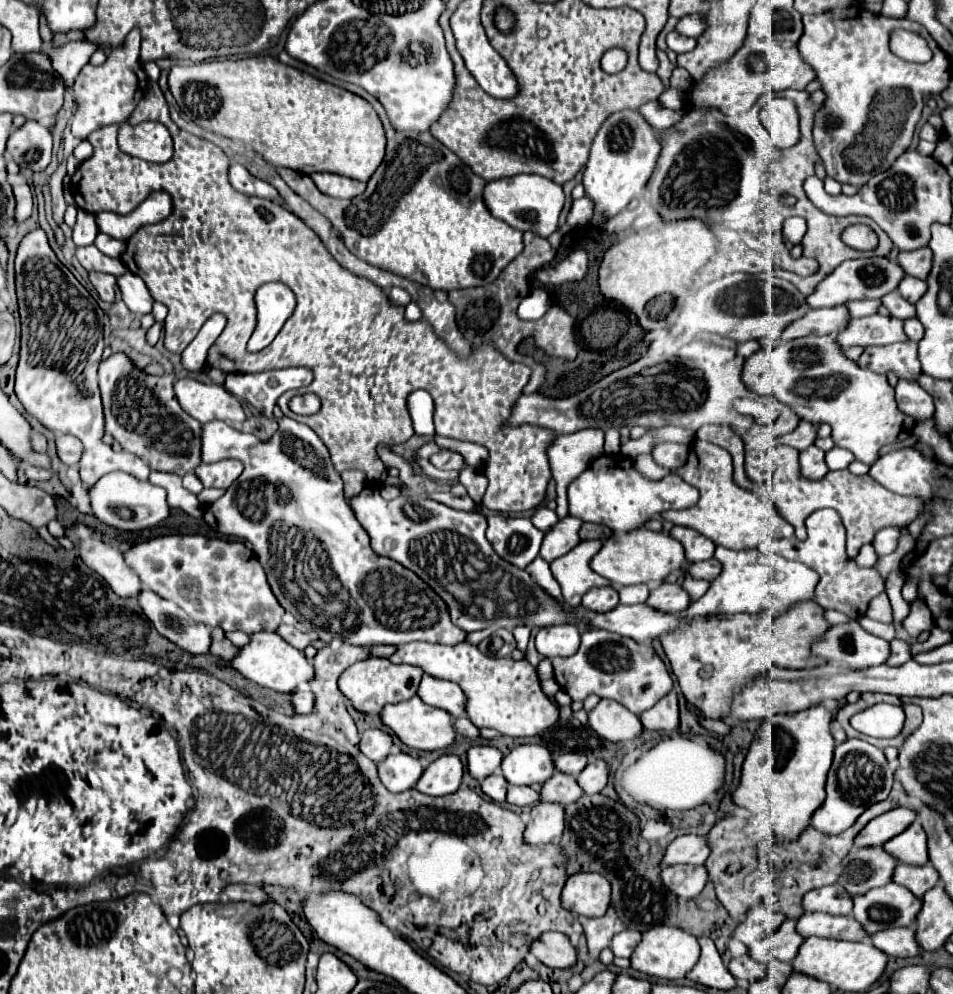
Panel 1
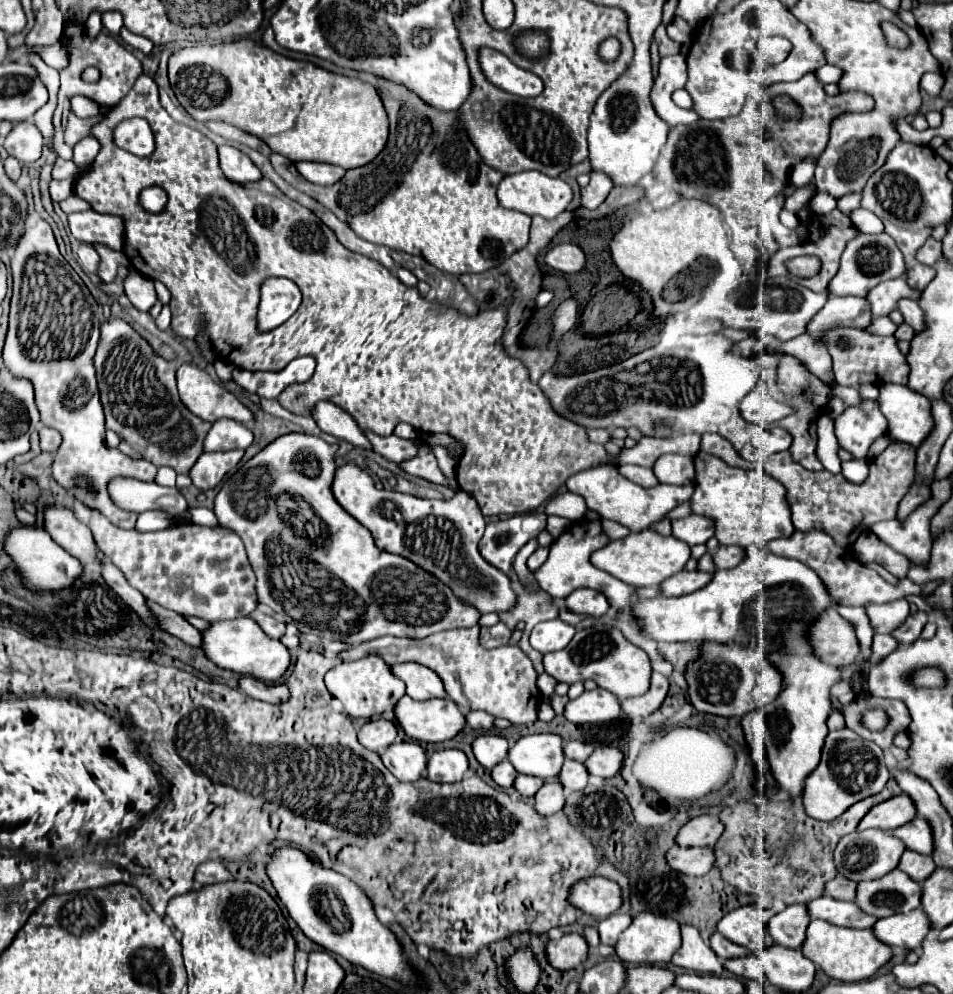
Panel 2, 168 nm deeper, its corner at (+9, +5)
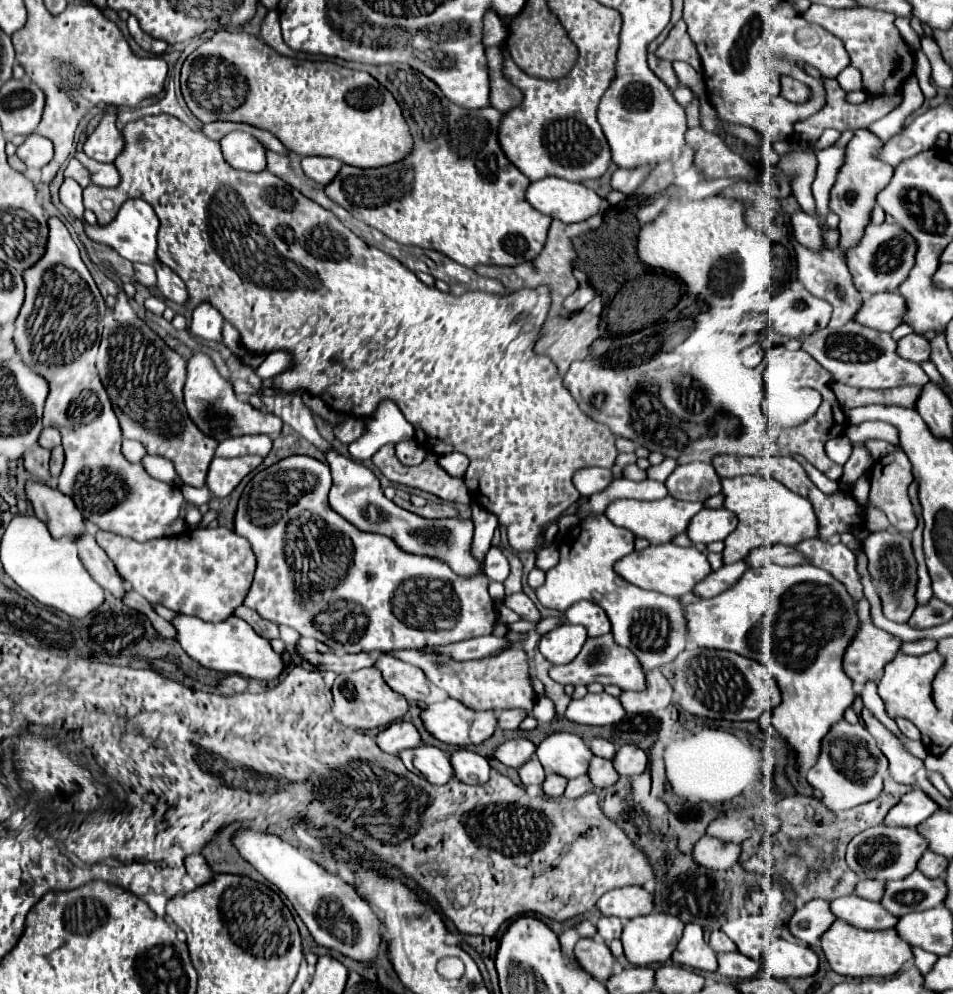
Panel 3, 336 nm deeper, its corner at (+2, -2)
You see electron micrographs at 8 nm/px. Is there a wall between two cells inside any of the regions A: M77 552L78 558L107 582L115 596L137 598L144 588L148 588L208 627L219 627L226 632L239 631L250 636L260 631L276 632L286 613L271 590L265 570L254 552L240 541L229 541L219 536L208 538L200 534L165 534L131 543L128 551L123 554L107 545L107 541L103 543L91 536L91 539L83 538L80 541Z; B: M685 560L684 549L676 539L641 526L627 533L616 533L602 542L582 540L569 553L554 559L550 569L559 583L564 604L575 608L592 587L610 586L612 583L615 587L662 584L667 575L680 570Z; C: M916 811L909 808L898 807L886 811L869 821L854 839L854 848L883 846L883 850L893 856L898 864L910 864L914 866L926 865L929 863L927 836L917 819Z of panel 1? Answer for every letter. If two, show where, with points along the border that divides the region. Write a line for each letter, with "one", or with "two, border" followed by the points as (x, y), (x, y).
A: two, border (124, 554), (124, 561), (139, 577), (144, 587)
B: two, border (602, 542), (598, 551), (590, 559), (589, 566), (610, 583)
C: two, border (916, 820), (913, 820), (901, 832), (892, 836), (881, 845)

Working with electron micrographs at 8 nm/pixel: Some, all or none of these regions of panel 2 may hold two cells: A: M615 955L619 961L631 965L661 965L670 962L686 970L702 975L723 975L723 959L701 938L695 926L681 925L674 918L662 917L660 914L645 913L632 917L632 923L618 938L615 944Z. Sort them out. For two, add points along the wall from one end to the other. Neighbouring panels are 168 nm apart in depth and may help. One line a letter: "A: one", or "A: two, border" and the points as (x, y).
A: two, border (680, 924), (681, 941), (672, 954), (671, 960)

